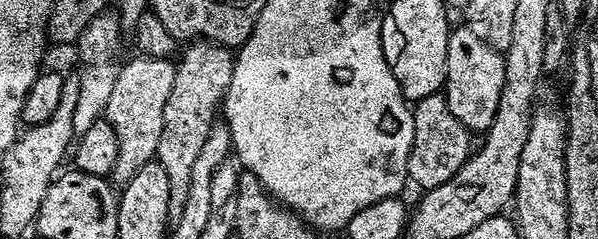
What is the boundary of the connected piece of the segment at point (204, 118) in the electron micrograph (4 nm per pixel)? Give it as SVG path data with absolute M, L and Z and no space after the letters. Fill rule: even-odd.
M197 39L186 44L184 49L180 54L181 61L176 62L175 84L171 86L171 95L167 95L167 103L163 107L163 135L159 135L155 158L163 171L167 171L167 211L170 222L177 221L179 215L183 215L183 206L187 204L187 190L191 188L191 166L203 148L211 127L218 124L219 106L231 83L235 60L234 54L216 41Z

